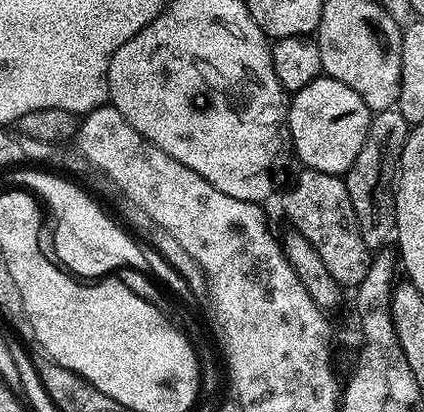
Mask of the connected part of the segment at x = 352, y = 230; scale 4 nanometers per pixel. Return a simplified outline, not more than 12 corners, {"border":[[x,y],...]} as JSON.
{"border":[[301,172],[284,215],[330,277],[359,288],[370,249],[341,176]]}

